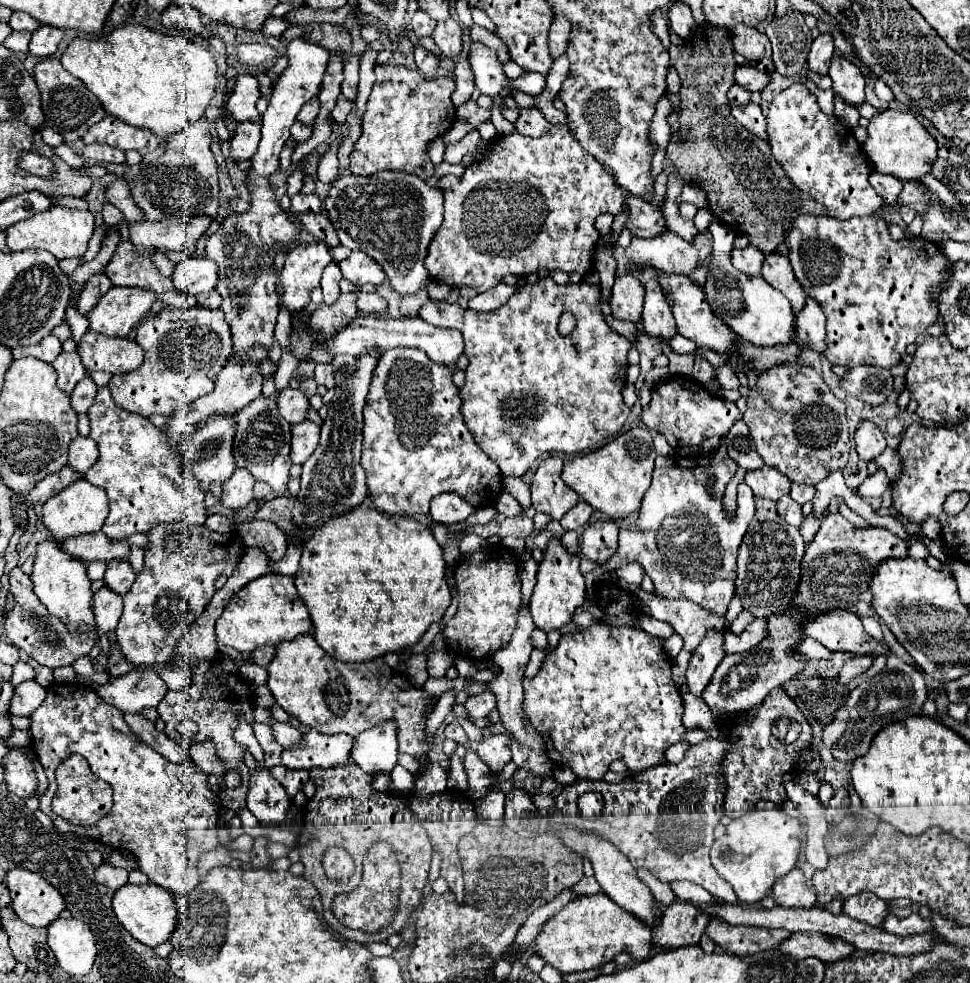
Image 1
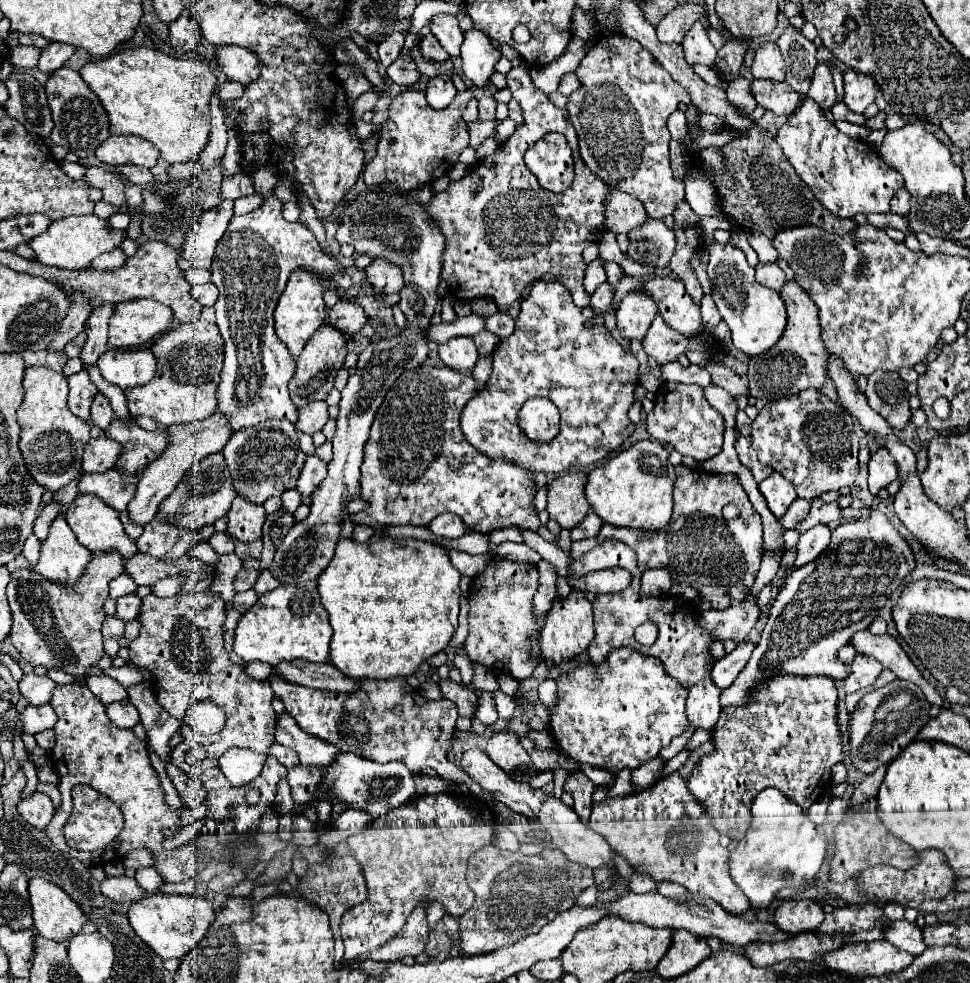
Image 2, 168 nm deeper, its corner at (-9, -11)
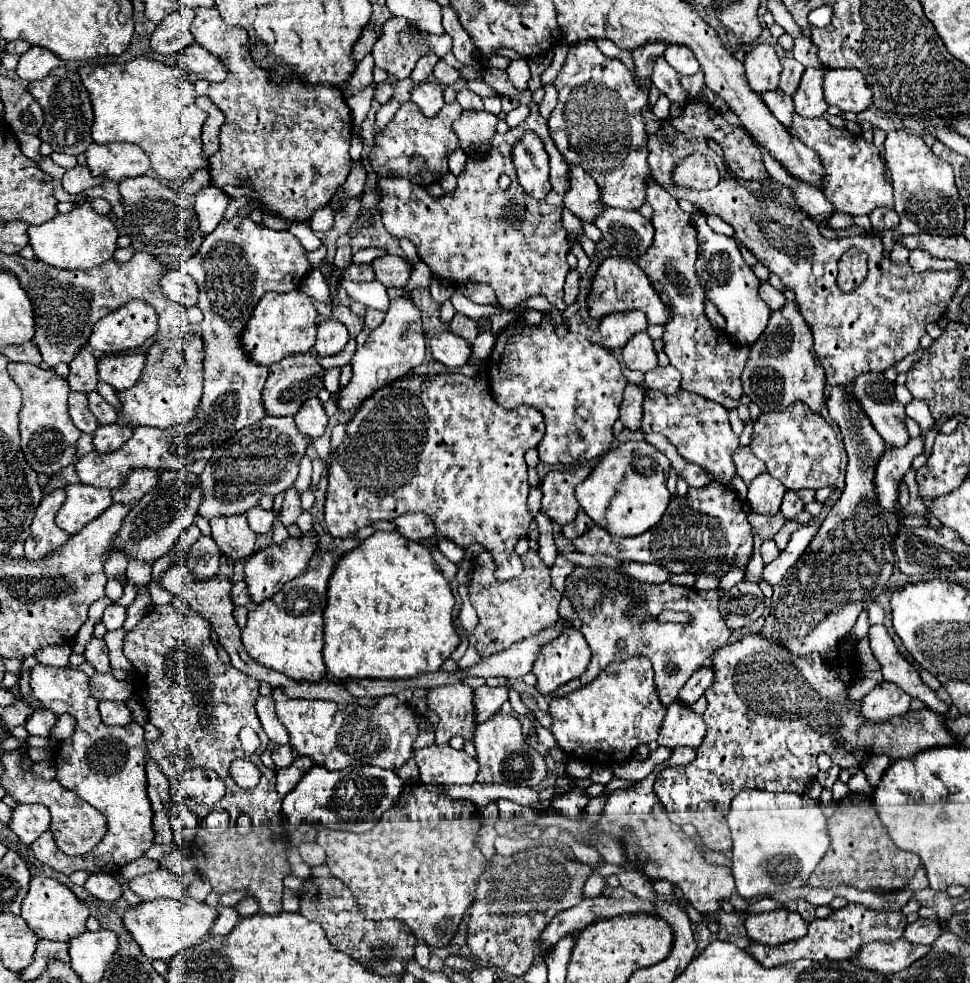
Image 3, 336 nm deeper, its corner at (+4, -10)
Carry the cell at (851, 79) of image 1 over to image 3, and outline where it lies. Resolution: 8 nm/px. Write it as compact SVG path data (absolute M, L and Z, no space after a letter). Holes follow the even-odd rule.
M829 69L823 77L825 101L841 111L861 113L873 103L873 93L857 69Z

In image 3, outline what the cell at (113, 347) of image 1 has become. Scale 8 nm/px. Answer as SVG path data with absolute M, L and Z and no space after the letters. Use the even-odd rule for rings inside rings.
M131 353L117 357L101 357L97 367L101 381L115 387L115 391L125 391L139 381L139 375L145 367L145 355Z

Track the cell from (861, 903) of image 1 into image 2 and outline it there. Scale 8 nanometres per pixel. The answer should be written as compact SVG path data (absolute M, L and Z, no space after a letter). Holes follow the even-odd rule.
M896 920L890 922L884 928L884 940L892 942L898 950L908 952L912 956L922 954L926 950L922 938L920 938L920 928L908 920Z

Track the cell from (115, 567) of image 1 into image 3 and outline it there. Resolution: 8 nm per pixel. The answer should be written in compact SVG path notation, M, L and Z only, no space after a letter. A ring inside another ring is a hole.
M115 603L109 605L109 607L105 609L101 621L103 621L103 625L105 625L109 631L113 631L113 629L121 629L123 623L125 623L125 607L115 605Z

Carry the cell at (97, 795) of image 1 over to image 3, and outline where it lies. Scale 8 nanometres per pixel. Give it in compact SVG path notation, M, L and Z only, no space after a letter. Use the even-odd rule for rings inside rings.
M27 747L15 749L15 751L5 751L1 749L1 763L5 767L5 773L1 777L1 787L11 795L17 803L41 803L51 811L53 817L53 837L57 841L57 847L67 853L67 855L85 855L89 853L97 841L105 835L107 831L107 821L105 817L91 807L87 801L83 801L77 793L65 789L57 781L45 781L37 775L33 775L33 769L23 769L23 757L27 755Z

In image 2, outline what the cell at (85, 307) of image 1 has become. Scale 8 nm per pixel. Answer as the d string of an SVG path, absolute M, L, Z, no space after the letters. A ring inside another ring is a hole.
M100 304L88 316L86 344L84 344L82 354L80 354L80 360L84 362L84 366L96 364L100 352L108 350L108 320L112 314L114 314L112 304Z

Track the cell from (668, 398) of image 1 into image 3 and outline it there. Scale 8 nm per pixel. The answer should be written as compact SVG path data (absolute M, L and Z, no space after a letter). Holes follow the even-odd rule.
M681 389L673 395L665 395L665 393L659 393L659 391L647 391L645 393L645 405L643 405L643 427L641 429L643 429L643 433L665 435L669 439L669 443L673 443L677 447L681 457L703 467L715 481L729 485L731 479L737 475L731 453L739 447L739 437L731 431L727 415L729 415L729 411L723 409L723 405L715 405L713 401L705 401L703 397L695 397L693 393L683 393Z

